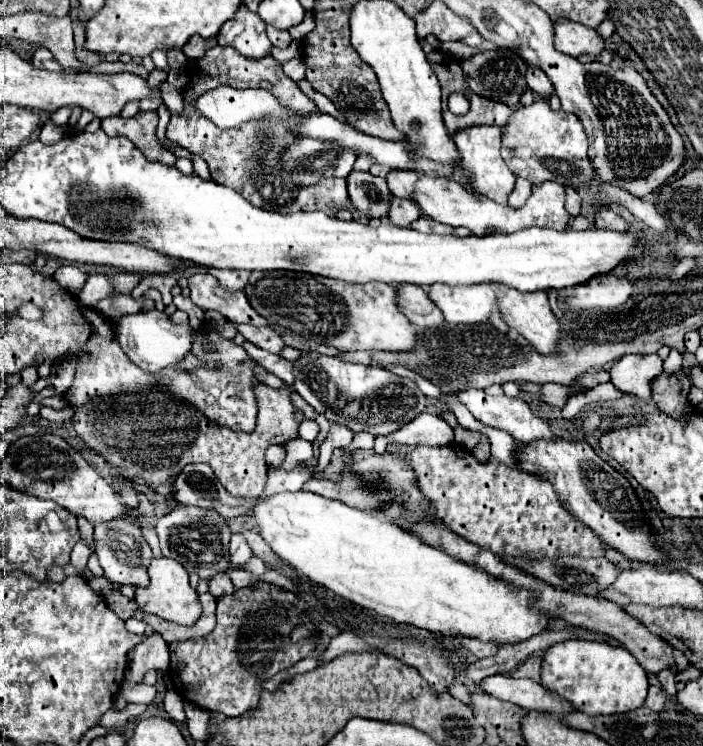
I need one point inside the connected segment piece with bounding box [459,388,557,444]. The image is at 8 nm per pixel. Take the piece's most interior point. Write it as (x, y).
(512, 415)

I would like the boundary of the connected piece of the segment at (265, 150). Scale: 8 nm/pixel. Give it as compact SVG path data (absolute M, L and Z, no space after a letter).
M185 104L183 114L171 116L167 126L167 138L201 156L207 162L211 178L217 184L233 188L253 206L277 210L281 214L299 210L321 210L327 216L335 216L343 208L355 212L347 196L345 178L319 180L319 184L311 188L299 188L291 180L287 180L287 174L283 170L277 170L275 156L279 154L279 148L297 140L287 132L287 128L283 128L283 124L271 124L271 120L251 120L247 124L241 124L239 128L221 130L215 128L215 124L211 124L209 120L203 120L203 116L199 116L199 112L191 108L191 104Z

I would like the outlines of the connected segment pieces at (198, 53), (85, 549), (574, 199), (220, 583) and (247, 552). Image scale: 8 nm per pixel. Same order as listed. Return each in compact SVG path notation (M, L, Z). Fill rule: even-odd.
M193 36L193 38L183 46L183 52L185 52L187 58L203 58L209 48L211 48L211 42L209 42L209 40L203 40L201 36Z
M79 540L77 544L73 547L73 552L71 552L71 564L79 570L79 574L83 574L87 570L87 558L93 550L85 544L84 540Z
M567 188L567 210L577 216L581 210L581 196L577 192L571 192L571 188Z
M215 576L209 580L209 592L219 598L219 596L225 596L225 594L231 594L235 588L229 580L229 576Z
M239 532L231 534L229 552L231 552L231 560L235 560L235 564L245 564L251 558L251 548L249 548L247 540L243 538L243 534L239 534Z

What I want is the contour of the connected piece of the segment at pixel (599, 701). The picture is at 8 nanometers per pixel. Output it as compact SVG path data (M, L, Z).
M565 640L565 642L551 646L543 656L541 684L553 692L559 692L579 712L585 712L589 716L631 712L631 710L643 706L643 702L647 698L647 672L641 668L641 664L635 660L635 656L621 646L611 646L605 642L591 642L591 640Z

